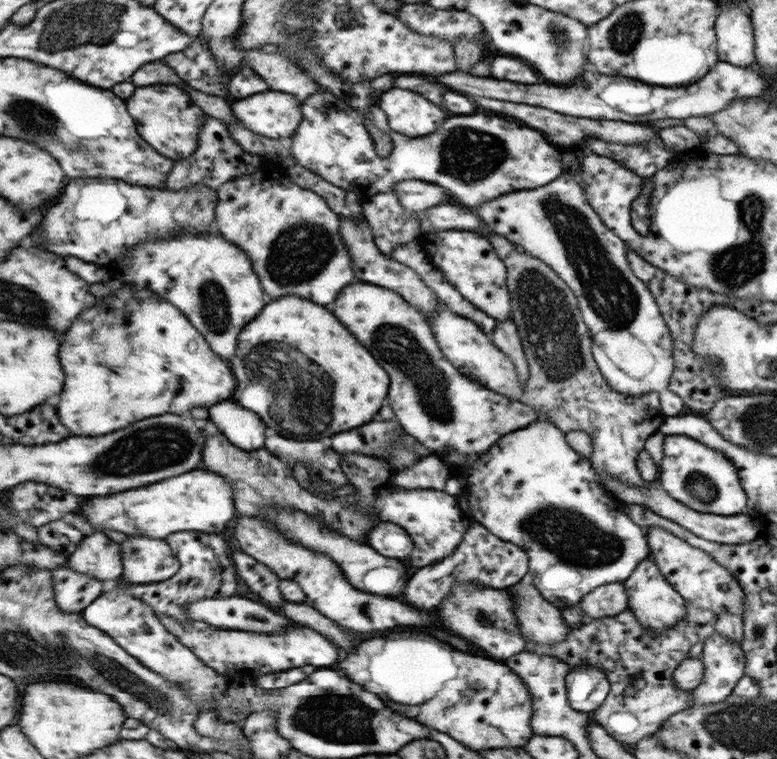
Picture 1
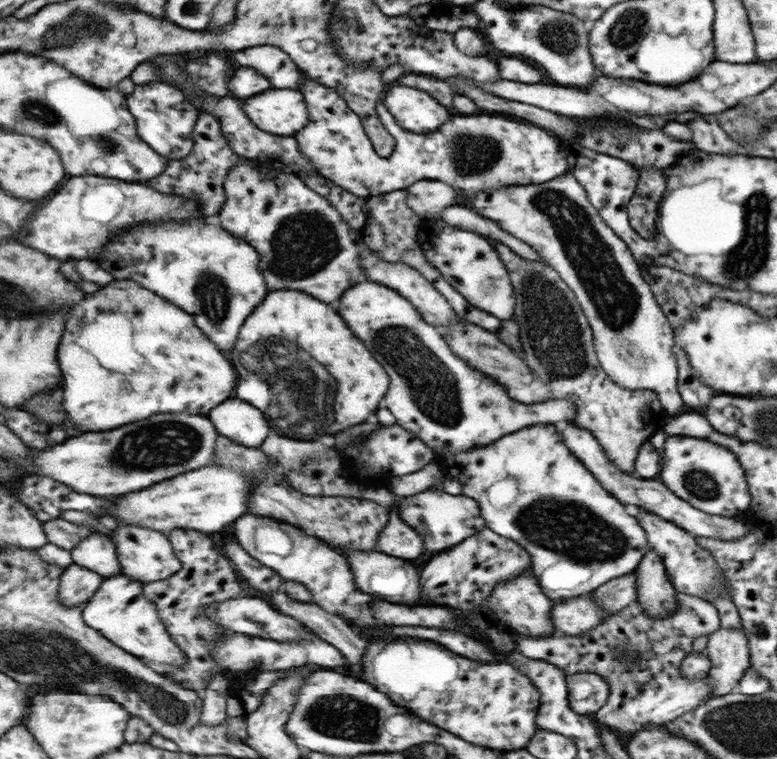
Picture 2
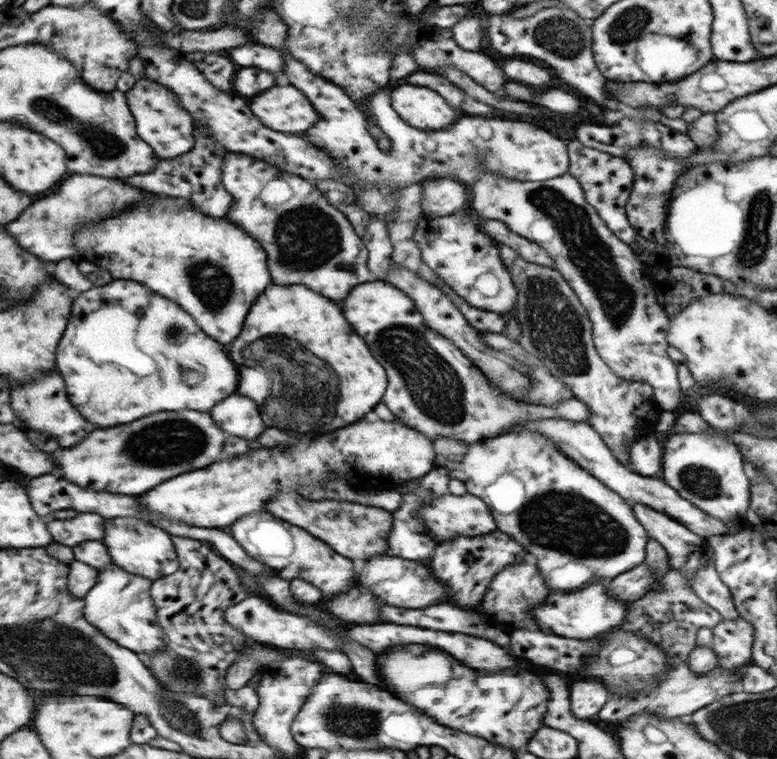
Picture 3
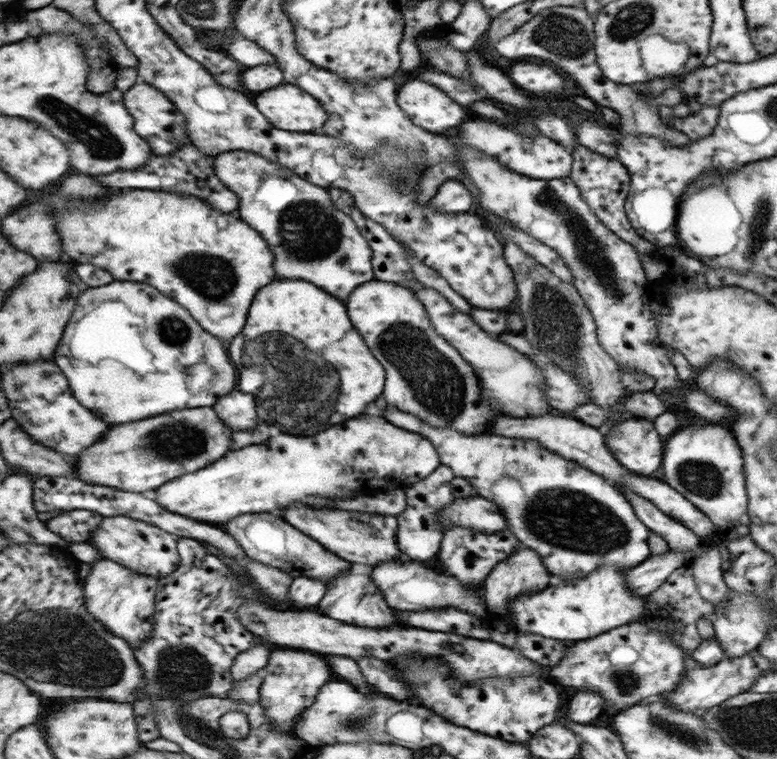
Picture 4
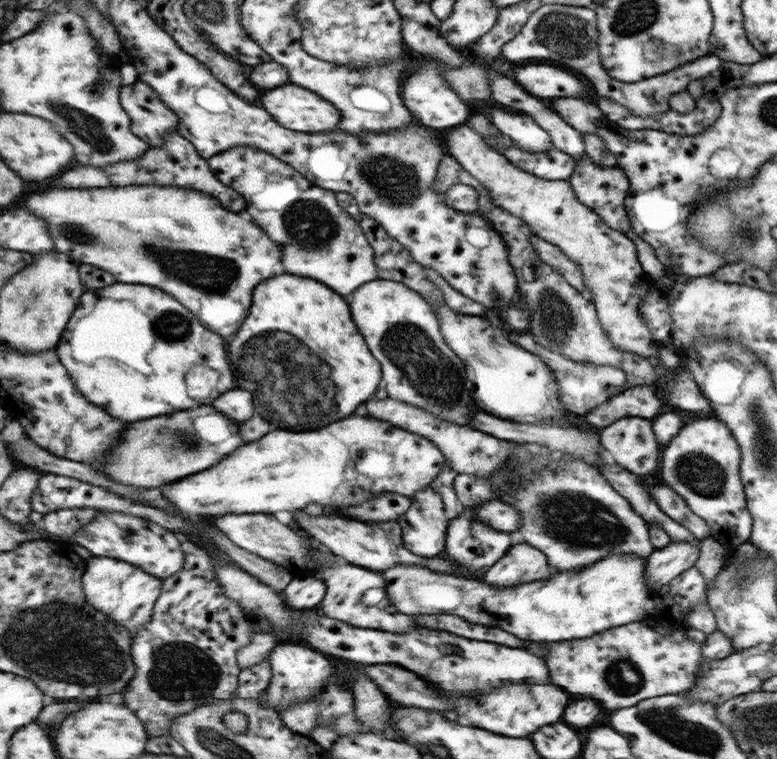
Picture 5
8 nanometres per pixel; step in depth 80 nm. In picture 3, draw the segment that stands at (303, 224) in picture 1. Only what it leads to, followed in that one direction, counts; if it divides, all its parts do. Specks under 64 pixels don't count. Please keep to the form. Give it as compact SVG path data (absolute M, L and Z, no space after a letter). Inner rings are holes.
M229 153L224 160L223 180L226 189L234 196L233 204L226 218L245 229L256 238L269 255L269 272L275 284L305 284L315 292L321 292L325 298L343 300L347 292L365 282L368 272L368 249L344 212L335 208L328 197L312 181L302 176L283 171L267 160L261 160L247 154Z

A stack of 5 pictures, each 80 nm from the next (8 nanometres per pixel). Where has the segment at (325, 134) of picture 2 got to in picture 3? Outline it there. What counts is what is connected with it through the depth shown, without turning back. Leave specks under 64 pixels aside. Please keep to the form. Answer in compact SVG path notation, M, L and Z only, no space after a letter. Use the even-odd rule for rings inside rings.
M270 6L264 8L262 12L258 12L250 22L246 29L256 38L256 42L268 47L283 51L286 56L286 76L288 84L301 88L301 92L305 92L312 101L313 106L318 110L319 118L317 124L309 131L303 133L317 148L324 148L330 156L336 158L342 166L344 177L351 184L351 188L364 188L369 186L409 186L420 182L422 178L428 176L439 176L441 178L449 178L457 181L466 187L471 186L474 180L480 178L484 172L492 172L492 174L502 174L505 178L513 180L526 180L527 182L540 182L547 179L555 178L565 174L568 170L568 155L565 151L565 144L558 139L557 136L549 131L540 129L522 121L512 121L509 119L497 118L481 118L479 115L461 116L456 120L456 124L449 125L446 129L439 131L419 131L411 125L405 124L404 120L396 113L391 105L391 87L389 85L378 88L373 94L366 98L364 104L355 104L346 94L345 88L335 82L329 82L326 78L315 74L309 70L305 63L299 62L290 53L290 50L284 43L289 27L285 21ZM371 117L377 127L391 141L390 152L383 153L371 138L369 122L366 119Z

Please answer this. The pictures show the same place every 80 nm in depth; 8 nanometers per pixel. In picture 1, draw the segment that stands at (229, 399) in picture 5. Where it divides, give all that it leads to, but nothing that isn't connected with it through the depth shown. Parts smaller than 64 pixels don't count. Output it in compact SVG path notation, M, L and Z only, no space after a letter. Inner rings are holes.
M227 400L209 408L210 418L228 439L247 451L266 446L267 427L256 412L241 406L235 400Z

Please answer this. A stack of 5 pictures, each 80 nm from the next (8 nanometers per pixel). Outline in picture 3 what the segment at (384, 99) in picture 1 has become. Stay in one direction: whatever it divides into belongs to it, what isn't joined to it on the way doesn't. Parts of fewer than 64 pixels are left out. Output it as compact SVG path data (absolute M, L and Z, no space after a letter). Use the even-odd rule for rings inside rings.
M407 84L391 88L391 105L405 124L419 131L446 129L455 120L455 110L440 93L421 85Z

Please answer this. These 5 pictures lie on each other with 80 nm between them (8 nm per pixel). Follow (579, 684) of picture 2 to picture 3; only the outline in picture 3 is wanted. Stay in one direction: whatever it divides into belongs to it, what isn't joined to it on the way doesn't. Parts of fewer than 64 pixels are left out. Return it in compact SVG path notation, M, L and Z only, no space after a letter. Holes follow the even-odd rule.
M575 677L568 688L570 710L580 719L591 720L609 699L608 688L593 677Z

